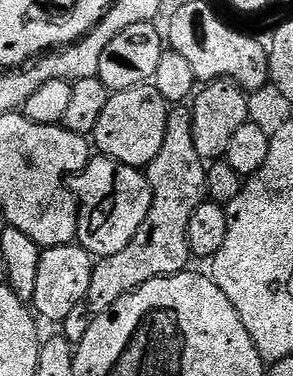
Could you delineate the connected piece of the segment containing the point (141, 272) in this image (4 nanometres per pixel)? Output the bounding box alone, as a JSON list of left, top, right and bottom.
[85,104,206,315]

